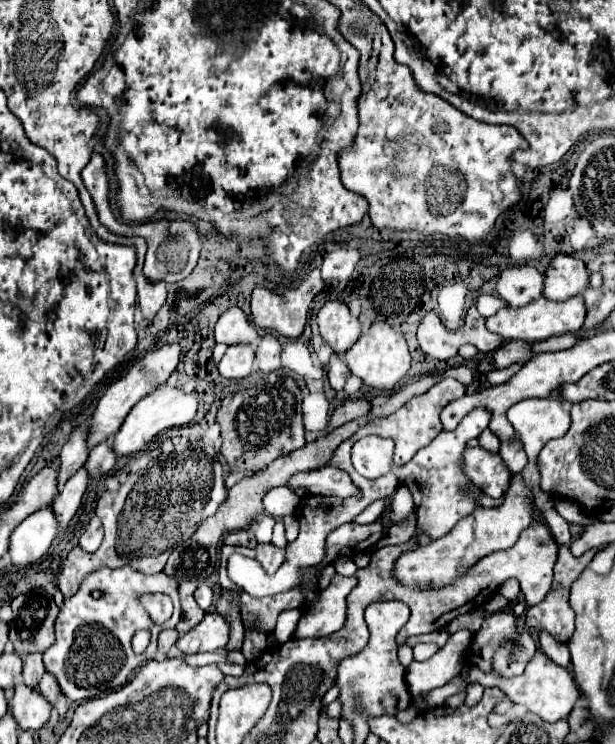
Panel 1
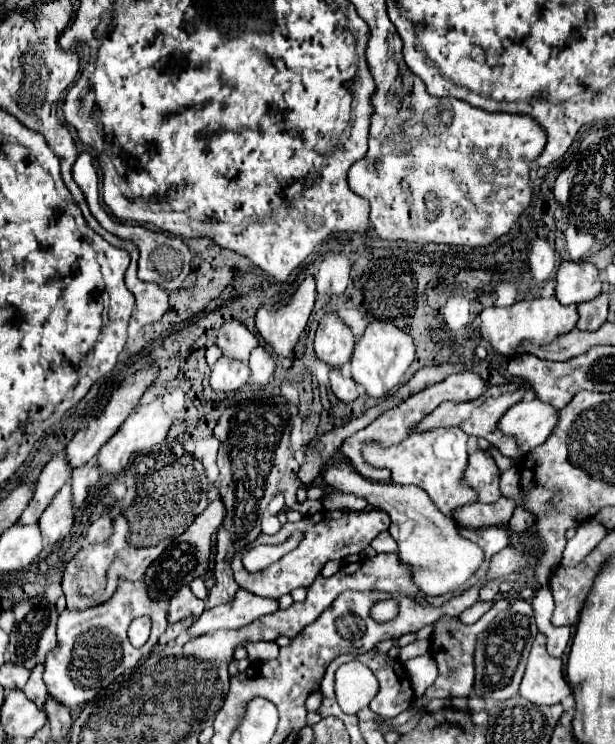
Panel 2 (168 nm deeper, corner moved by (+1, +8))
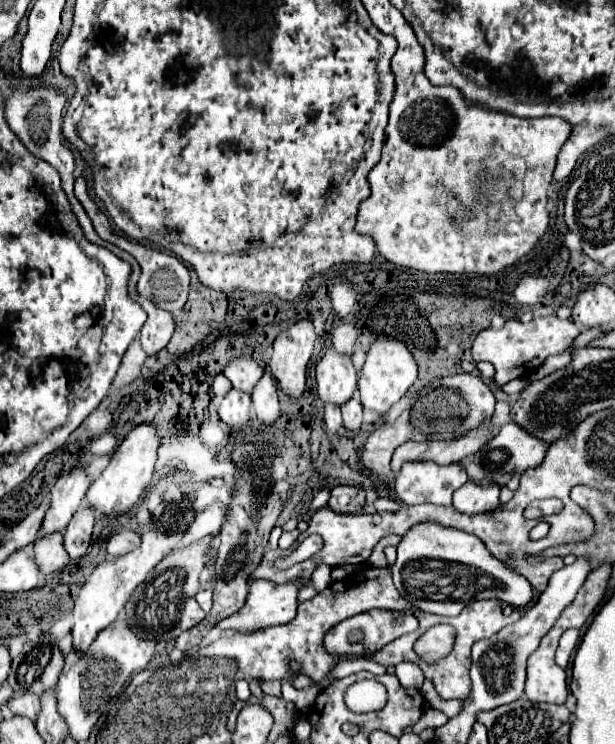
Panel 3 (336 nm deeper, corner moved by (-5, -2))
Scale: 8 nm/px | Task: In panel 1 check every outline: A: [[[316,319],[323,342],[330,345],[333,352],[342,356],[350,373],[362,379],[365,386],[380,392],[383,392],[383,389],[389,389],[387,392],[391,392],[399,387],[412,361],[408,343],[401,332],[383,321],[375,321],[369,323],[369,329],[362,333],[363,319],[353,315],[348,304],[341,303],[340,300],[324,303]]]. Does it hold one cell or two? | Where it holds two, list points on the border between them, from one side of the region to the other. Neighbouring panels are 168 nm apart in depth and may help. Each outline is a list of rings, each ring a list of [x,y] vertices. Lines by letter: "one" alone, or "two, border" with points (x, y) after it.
A: two, border (362, 333), (352, 345), (342, 355)

